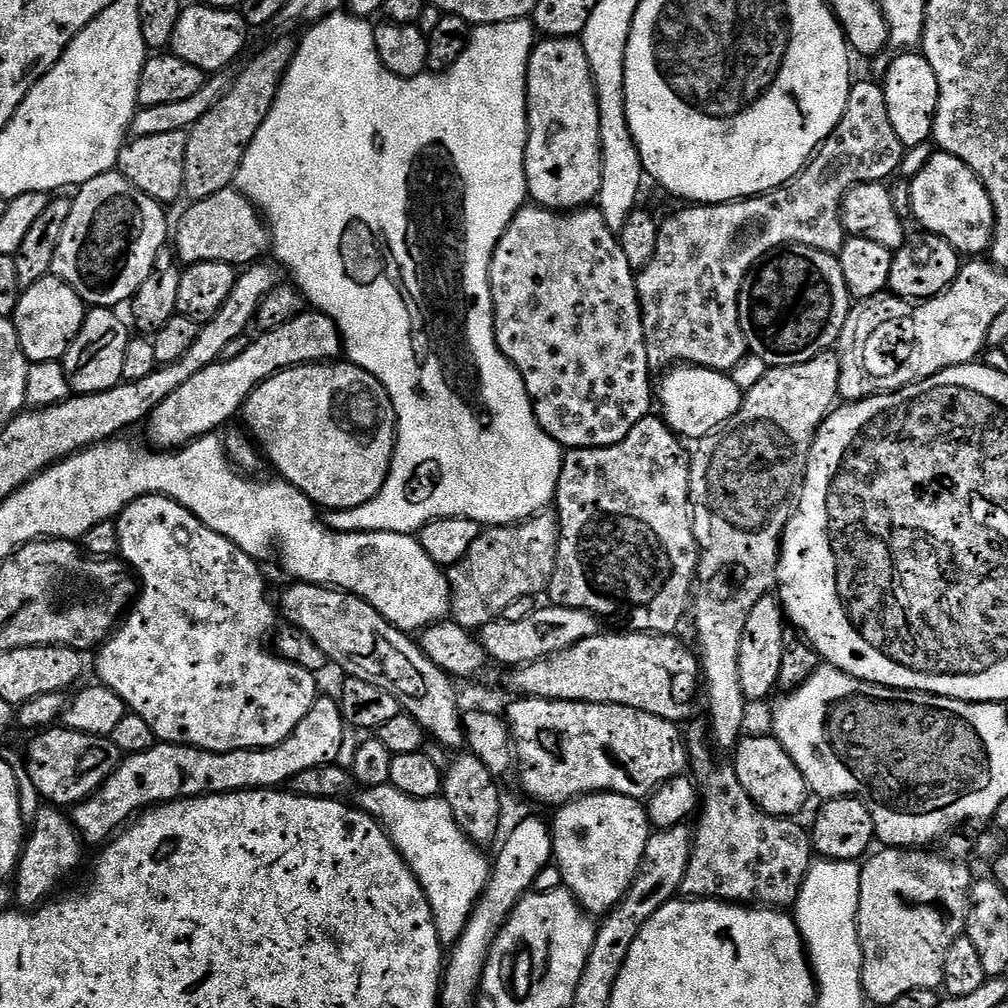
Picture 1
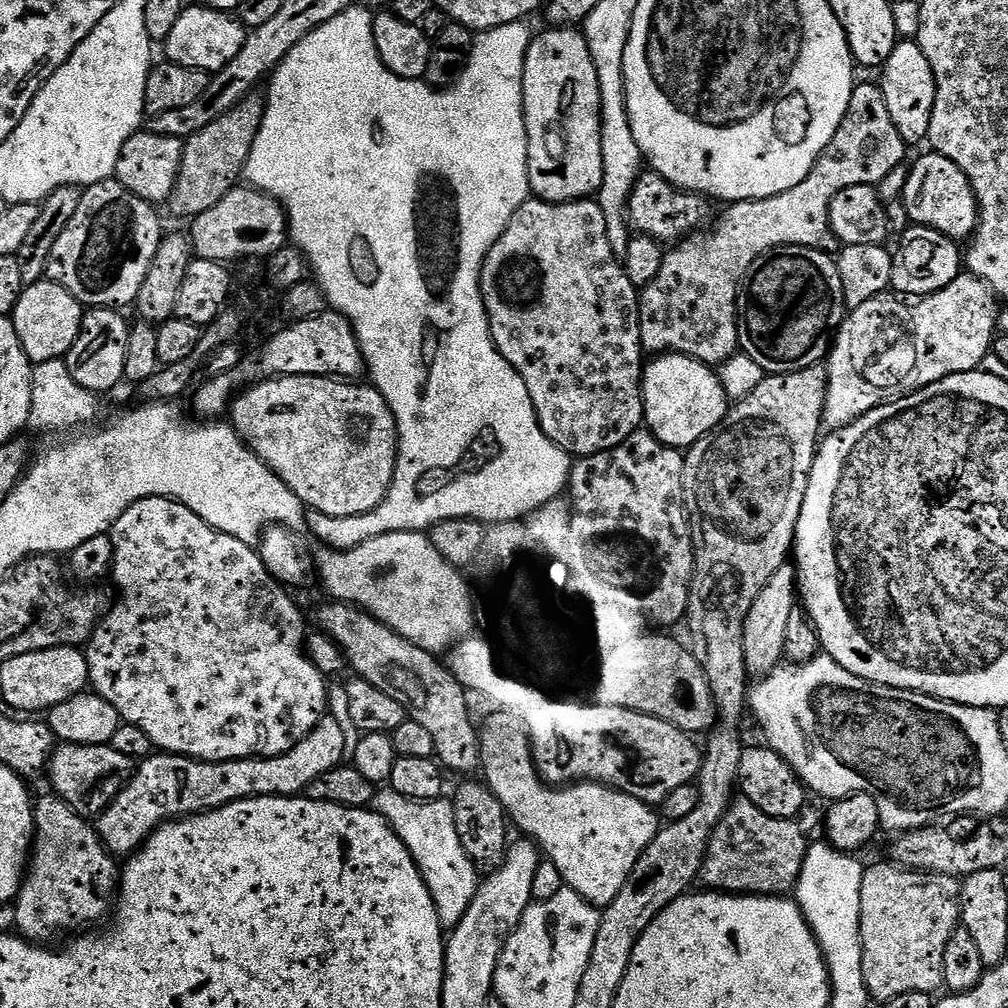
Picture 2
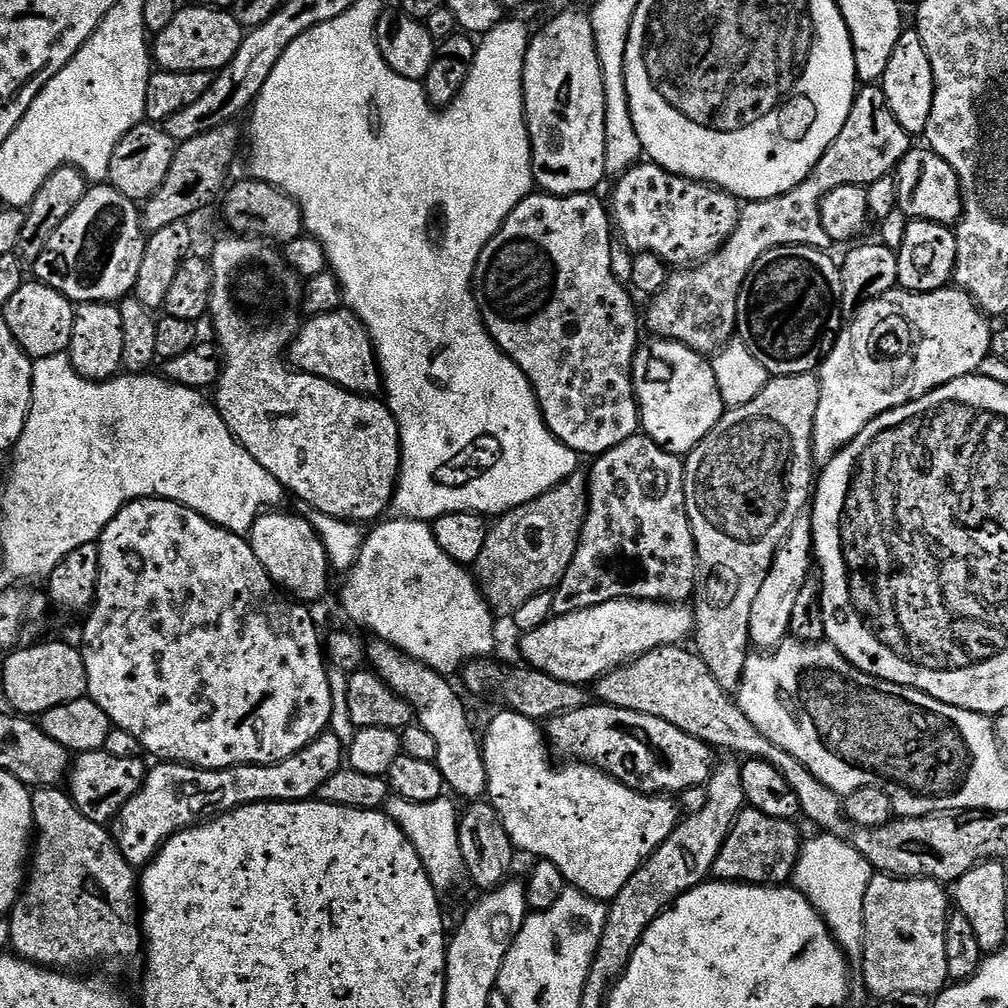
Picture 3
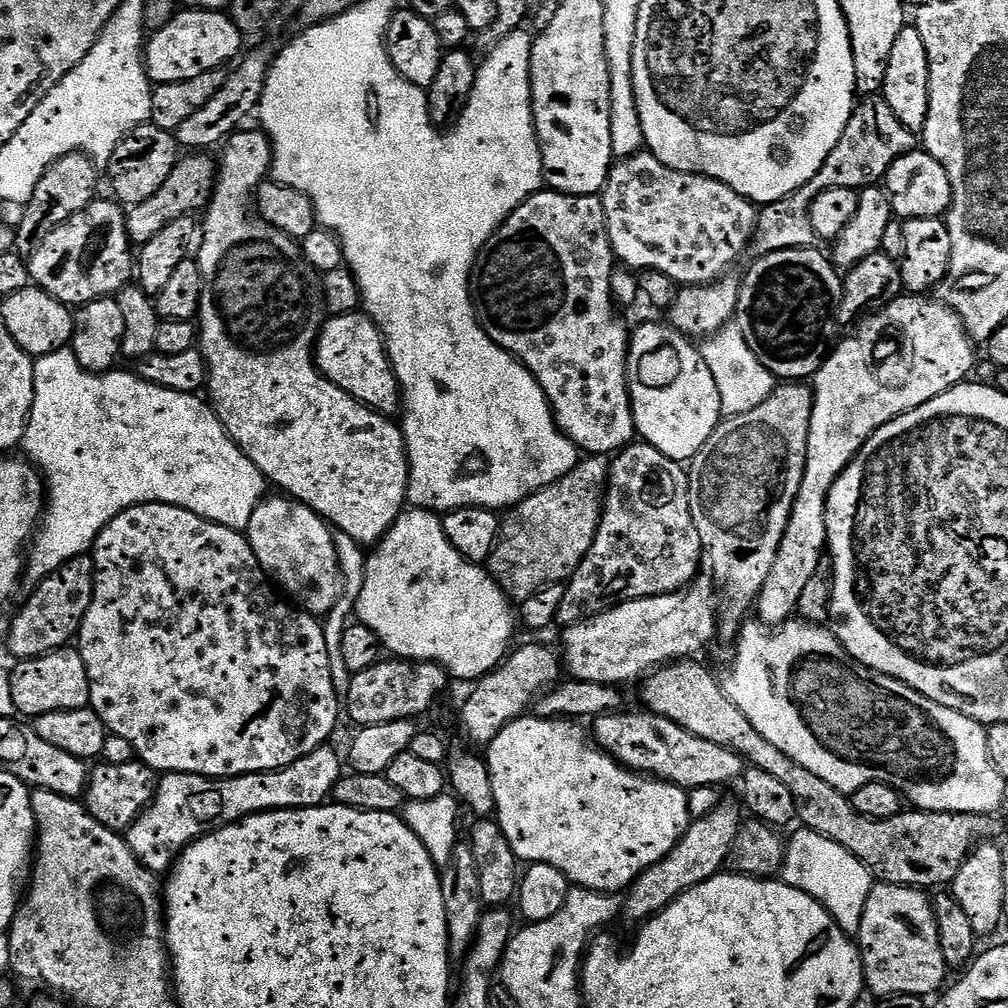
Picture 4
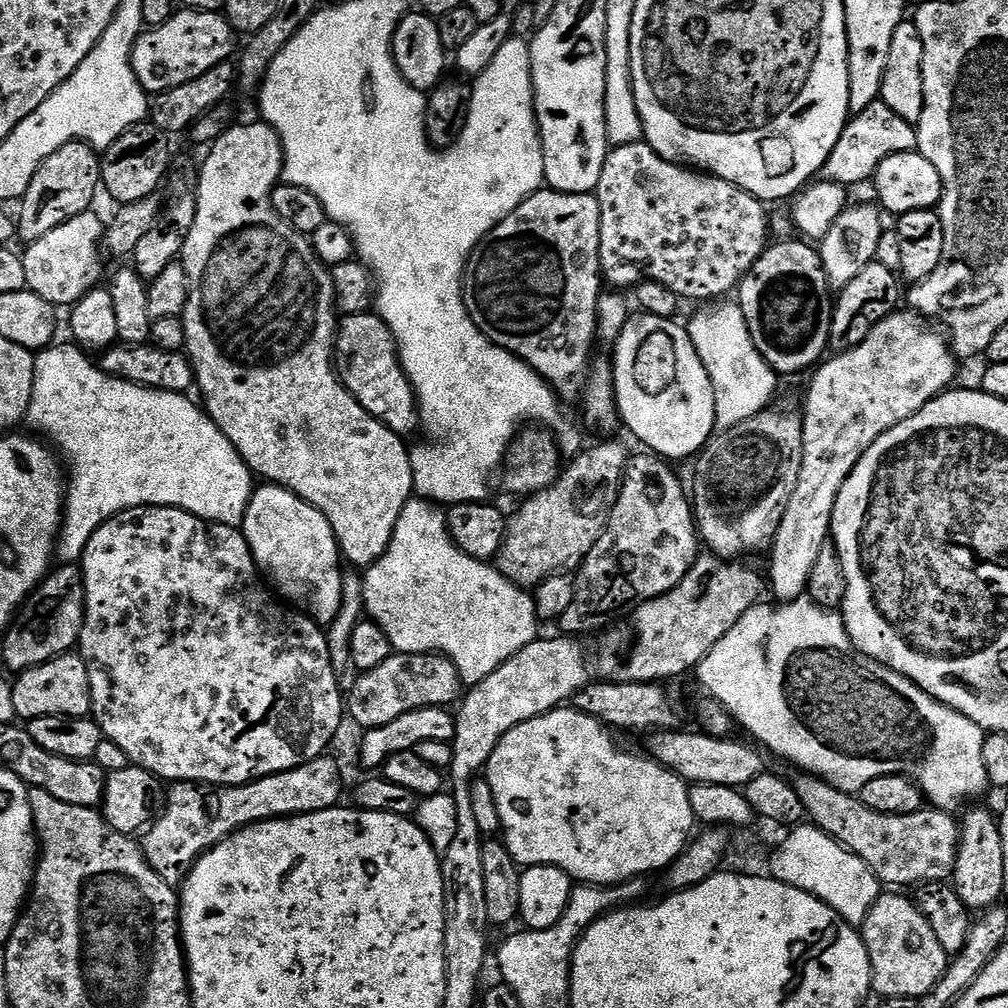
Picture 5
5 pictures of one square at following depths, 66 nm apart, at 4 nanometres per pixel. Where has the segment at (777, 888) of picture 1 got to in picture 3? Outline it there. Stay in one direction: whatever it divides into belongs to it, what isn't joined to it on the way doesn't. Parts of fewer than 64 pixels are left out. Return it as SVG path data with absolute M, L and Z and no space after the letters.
M745 807L726 842L722 842L722 850L718 850L712 876L717 881L729 884L787 885L795 877L796 863L800 857L802 835L796 826L793 821L775 820L757 808Z

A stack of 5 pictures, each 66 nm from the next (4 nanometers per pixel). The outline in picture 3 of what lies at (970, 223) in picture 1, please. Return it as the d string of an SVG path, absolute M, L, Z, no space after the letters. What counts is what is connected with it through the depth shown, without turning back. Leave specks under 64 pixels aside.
M927 146L913 147L900 159L894 173L898 182L898 198L896 203L909 218L929 220L939 224L955 225L964 212L964 199L960 193L958 174L937 152Z

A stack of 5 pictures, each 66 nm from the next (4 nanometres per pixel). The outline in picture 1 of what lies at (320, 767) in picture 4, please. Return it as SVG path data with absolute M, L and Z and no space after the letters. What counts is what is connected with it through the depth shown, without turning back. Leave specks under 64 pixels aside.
M321 695L306 718L298 722L294 734L290 734L290 738L273 748L207 752L185 744L158 742L148 752L124 756L107 782L89 800L71 809L72 827L79 832L85 845L103 846L133 817L149 808L194 796L221 796L227 792L279 789L304 770L335 764L341 753L344 724L339 703L333 697L331 700L330 697Z

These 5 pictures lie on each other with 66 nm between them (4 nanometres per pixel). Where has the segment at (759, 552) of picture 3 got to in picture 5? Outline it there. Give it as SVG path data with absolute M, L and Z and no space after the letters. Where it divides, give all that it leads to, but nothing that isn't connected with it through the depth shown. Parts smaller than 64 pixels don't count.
M765 410L757 414L754 418L748 418L738 426L730 430L720 432L715 435L704 446L702 453L699 455L696 466L696 481L690 484L690 500L694 505L694 515L696 518L696 527L698 535L705 545L708 544L715 555L729 561L735 561L737 558L746 558L751 552L760 552L771 549L772 542L776 538L776 531L782 522L782 514L786 514L786 502L790 502L790 494L794 494L794 486L798 486L798 474L802 470L802 454L804 453L804 422L799 415L792 412L772 412Z

